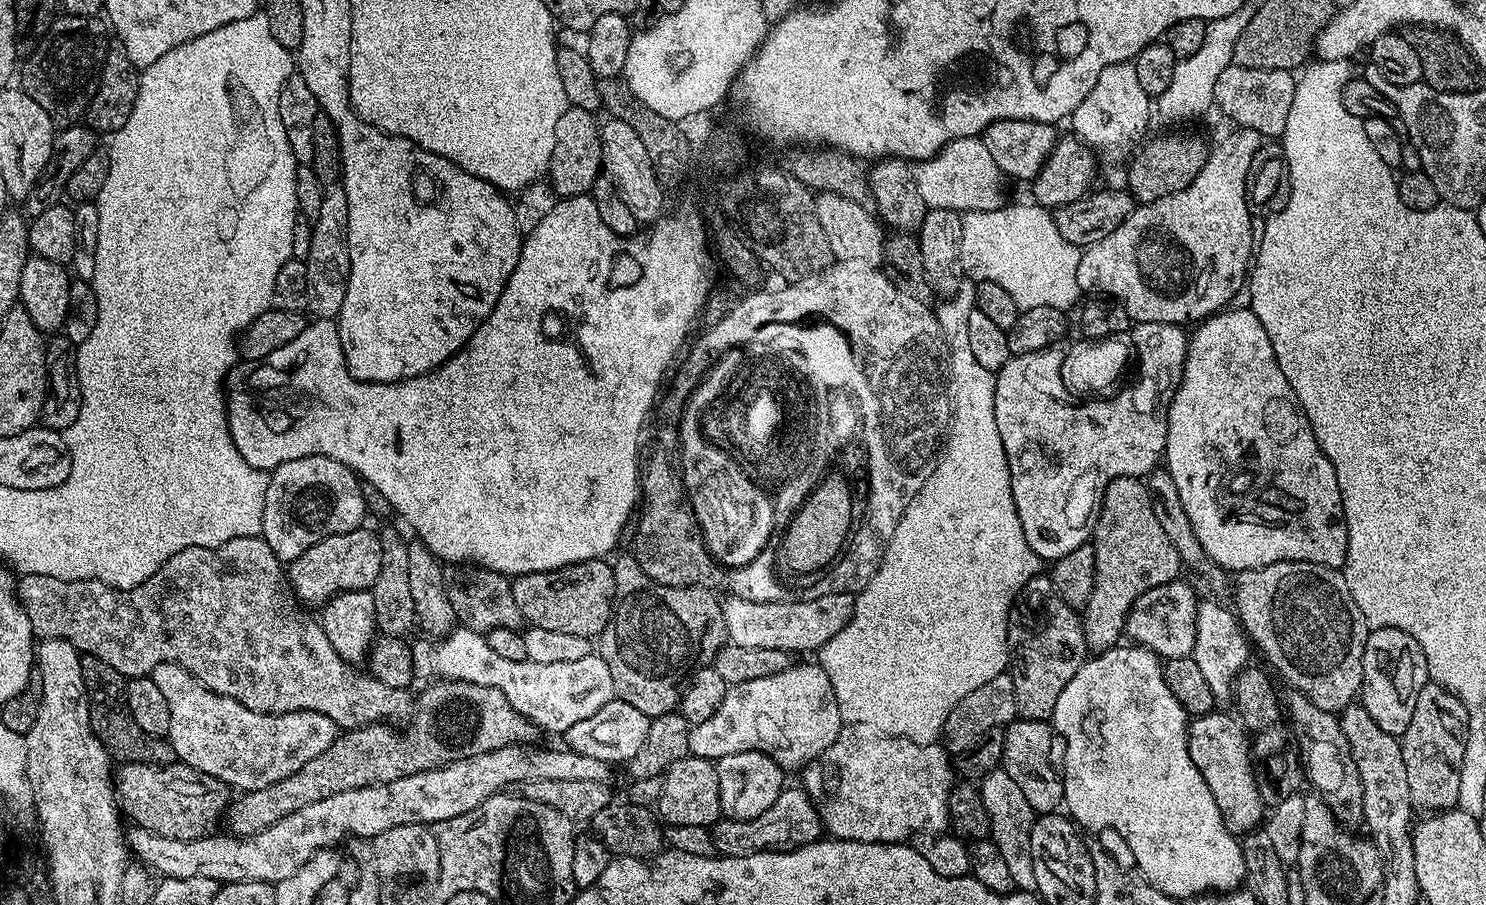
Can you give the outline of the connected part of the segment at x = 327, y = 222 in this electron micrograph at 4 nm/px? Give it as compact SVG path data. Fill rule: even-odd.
M332 188L332 192L324 192L322 207L318 218L312 221L312 237L310 238L310 254L307 258L306 282L308 283L307 311L321 320L336 320L342 310L342 298L348 285L350 274L350 250L348 249L348 207L346 206L346 190Z

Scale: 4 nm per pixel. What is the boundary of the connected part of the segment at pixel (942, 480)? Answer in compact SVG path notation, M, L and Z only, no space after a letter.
M948 308L935 309L938 318L938 326L946 337L946 364L950 369L950 396L954 401L952 409L952 427L946 437L946 447L930 474L926 483L920 485L916 496L906 506L897 524L897 529L890 538L890 542L884 547L884 559L881 560L876 572L870 578L870 582L859 592L855 593L856 605L854 614L830 642L826 642L818 650L818 663L826 670L830 678L830 686L834 686L834 698L838 698L838 710L844 724L861 724L862 726L874 726L874 730L885 732L888 736L901 736L907 740L913 740L919 744L930 744L941 739L946 718L950 718L950 710L966 698L966 694L974 694L978 686L986 686L990 678L998 678L1005 675L1010 664L1008 651L1008 611L1012 609L1012 603L1016 596L1041 571L1042 561L1040 557L1030 550L1026 542L1026 534L1022 530L1022 522L1018 518L1018 510L1014 502L1014 494L1010 484L1010 466L1006 462L1006 450L1002 446L1002 438L998 434L998 422L994 422L994 386L996 377L986 366L978 366L974 354L968 349L968 343L964 340L963 327L952 328L952 312Z

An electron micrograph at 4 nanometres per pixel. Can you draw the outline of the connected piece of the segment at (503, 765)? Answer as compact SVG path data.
M507 744L505 748L499 748L493 752L486 754L478 754L474 758L466 758L459 760L453 764L447 764L442 768L434 770L426 770L418 774L410 774L406 778L398 778L394 782L386 782L385 784L375 784L374 786L366 786L365 788L355 788L354 790L342 790L342 794L330 794L330 798L322 798L322 802L310 802L306 806L302 806L302 810L294 810L294 814L286 814L278 822L274 822L266 830L262 830L253 836L233 836L231 834L223 834L224 836L216 836L217 834L209 834L207 836L199 836L197 840L179 840L178 838L162 838L158 834L154 834L145 828L129 827L126 832L126 844L137 861L143 864L145 868L151 870L157 877L160 878L210 878L216 881L217 884L223 886L233 884L234 882L266 882L275 886L278 882L282 882L282 878L290 878L290 874L294 874L294 870L298 870L298 866L302 866L314 853L322 851L324 848L335 849L336 843L344 842L349 837L371 838L382 834L382 830L390 830L394 826L410 826L411 824L433 824L434 822L442 822L446 818L458 818L458 814L466 814L470 810L474 810L474 806L482 806L482 802L486 802L486 798L496 795L497 792L503 792L511 789L513 786L524 784L528 780L537 780L538 778L550 778L550 782L602 782L608 784L611 781L613 765L602 762L602 758L589 758L586 754L578 754L571 752L568 747L560 746L560 749L552 748L535 748L528 749L519 744Z

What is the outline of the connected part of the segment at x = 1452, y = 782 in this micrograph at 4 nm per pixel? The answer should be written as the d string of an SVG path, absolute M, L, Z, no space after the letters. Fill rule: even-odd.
M1431 682L1425 684L1418 694L1418 702L1414 702L1414 718L1410 718L1410 726L1406 726L1403 736L1399 737L1402 762L1406 762L1406 782L1410 782L1412 802L1417 809L1425 808L1425 813L1435 814L1459 805L1458 782L1462 782L1462 754L1467 737L1466 706L1462 706L1460 699L1442 686Z

